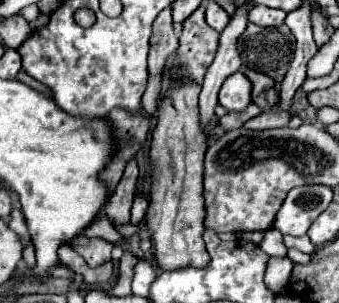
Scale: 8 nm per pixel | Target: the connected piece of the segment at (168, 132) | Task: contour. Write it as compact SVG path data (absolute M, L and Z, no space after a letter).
M183 82L177 88L171 88L161 102L161 110L157 114L157 126L151 136L151 166L153 166L153 186L151 186L151 204L147 210L147 226L151 232L153 246L157 250L155 258L163 270L175 270L181 266L207 266L209 254L203 244L203 220L205 220L205 206L203 206L203 160L207 150L205 134L199 126L199 98L201 86L195 82Z

